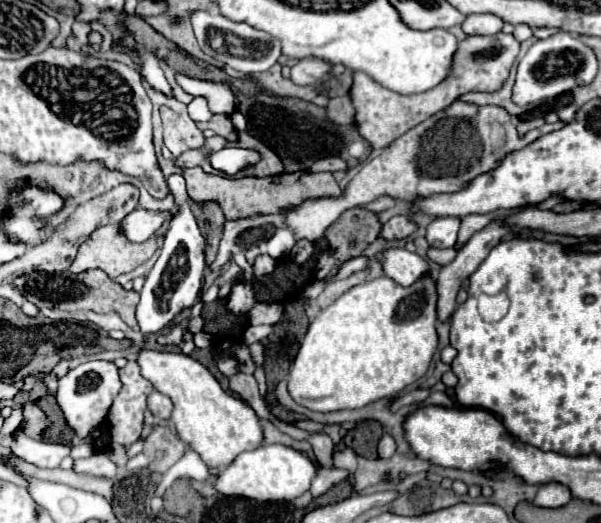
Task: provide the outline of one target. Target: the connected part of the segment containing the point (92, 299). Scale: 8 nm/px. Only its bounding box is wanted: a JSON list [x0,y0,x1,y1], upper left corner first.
[17,269,139,327]

